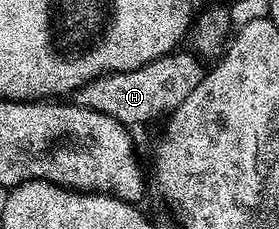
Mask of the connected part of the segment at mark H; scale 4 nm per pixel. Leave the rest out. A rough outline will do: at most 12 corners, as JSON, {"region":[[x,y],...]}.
{"region":[[180,49],[107,72],[75,102],[125,125],[163,120],[206,74]]}

